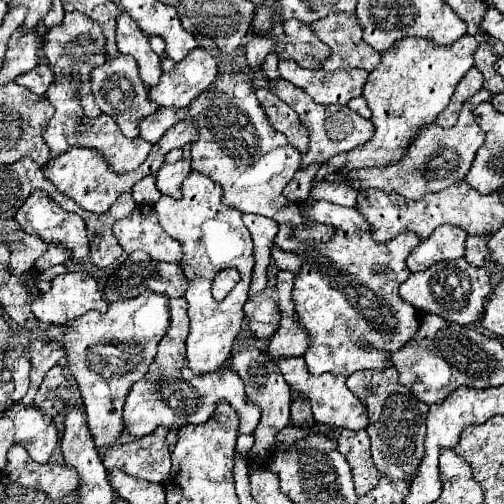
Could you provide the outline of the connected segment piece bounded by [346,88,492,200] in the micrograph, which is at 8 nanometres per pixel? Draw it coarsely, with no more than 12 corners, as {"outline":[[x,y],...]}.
{"outline":[[464,102],[456,126],[424,126],[400,162],[352,170],[356,190],[410,200],[464,180],[484,132]]}

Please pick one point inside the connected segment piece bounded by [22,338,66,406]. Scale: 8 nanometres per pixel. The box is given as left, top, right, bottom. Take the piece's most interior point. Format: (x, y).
(43, 355)

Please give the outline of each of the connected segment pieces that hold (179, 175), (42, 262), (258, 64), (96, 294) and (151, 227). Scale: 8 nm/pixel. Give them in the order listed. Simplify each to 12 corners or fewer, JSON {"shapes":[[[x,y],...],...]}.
{"shapes":[[[190,146],[176,164],[162,164],[156,186],[180,199],[182,180],[190,174]],[[50,244],[36,260],[36,270],[64,264],[72,252],[62,244]],[[250,36],[246,62],[262,70],[266,56],[276,48],[272,36]],[[68,272],[32,302],[46,324],[64,324],[110,304],[86,272]],[[138,204],[114,224],[128,254],[182,260],[182,244],[162,230],[154,208]]]}

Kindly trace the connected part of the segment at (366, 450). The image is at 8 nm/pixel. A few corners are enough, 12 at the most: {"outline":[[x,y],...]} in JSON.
{"outline":[[342,430],[338,452],[352,468],[356,494],[376,486],[380,472],[366,430]]}

